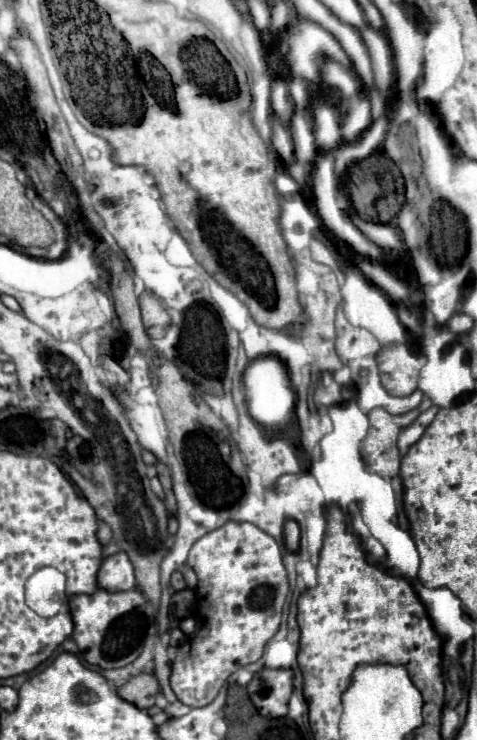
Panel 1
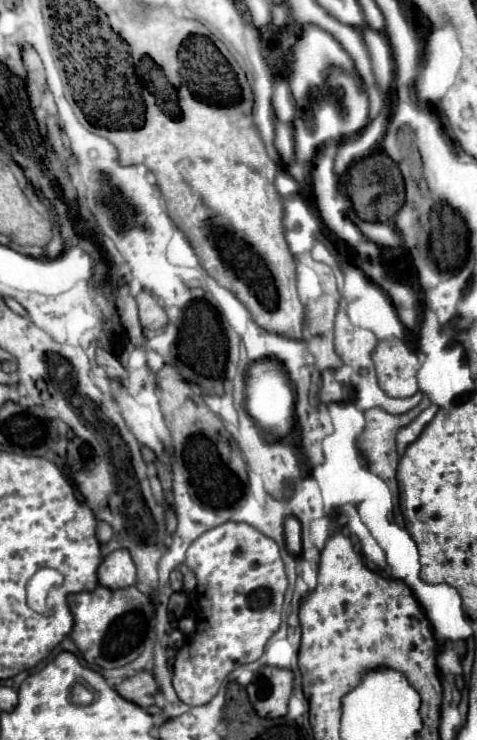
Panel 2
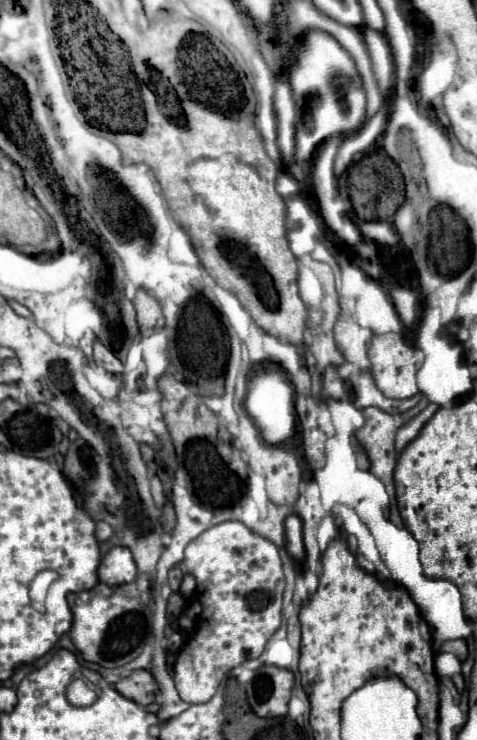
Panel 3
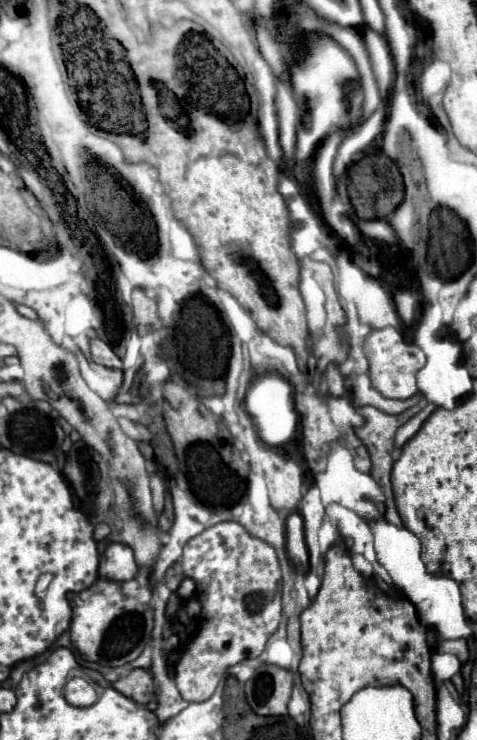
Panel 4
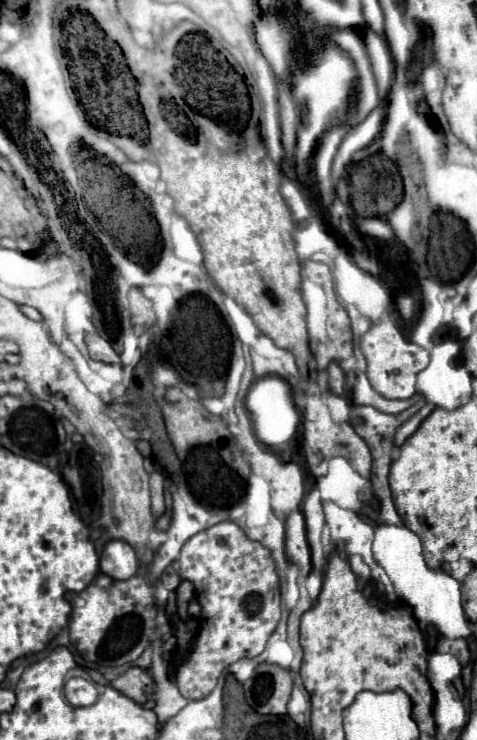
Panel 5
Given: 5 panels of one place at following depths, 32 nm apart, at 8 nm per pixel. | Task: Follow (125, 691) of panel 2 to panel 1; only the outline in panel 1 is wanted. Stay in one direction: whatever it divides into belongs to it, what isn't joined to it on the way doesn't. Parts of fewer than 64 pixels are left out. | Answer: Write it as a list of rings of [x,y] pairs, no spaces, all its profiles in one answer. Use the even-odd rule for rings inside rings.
[[[138,674],[138,676],[140,678],[132,678],[122,688],[118,688],[118,694],[126,702],[130,702],[142,710],[148,710],[154,706],[156,696],[160,692],[160,686],[152,674]]]

